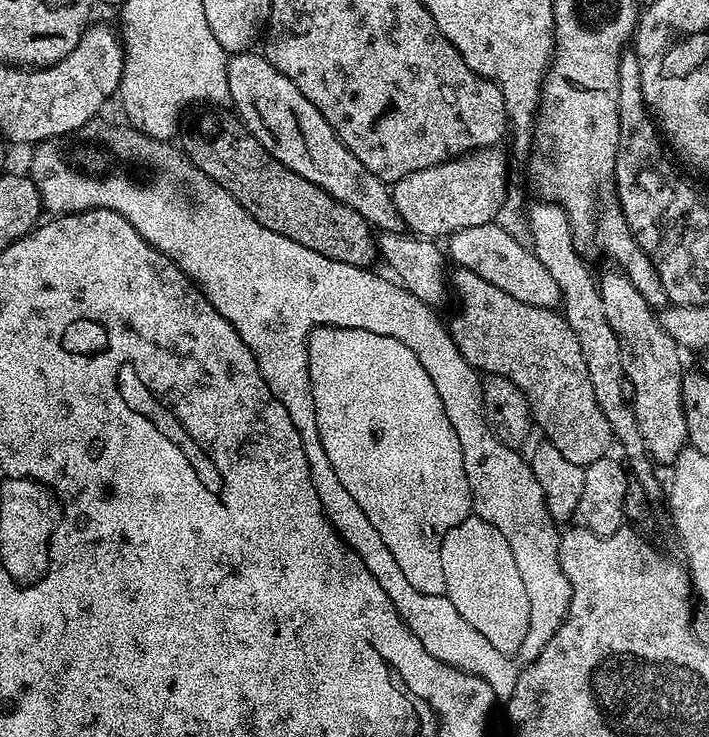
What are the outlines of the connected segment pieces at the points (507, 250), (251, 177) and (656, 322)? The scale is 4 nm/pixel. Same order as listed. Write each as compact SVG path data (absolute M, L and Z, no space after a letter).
M500 222L458 230L447 237L446 252L456 268L474 270L478 278L486 278L490 286L498 286L498 290L510 294L510 298L518 298L518 302L526 302L526 306L555 309L561 303L558 282L554 282L550 270L538 262L525 241L523 244L522 241L515 240Z
M204 106L192 121L183 125L178 144L188 160L202 174L206 174L222 190L226 190L266 230L307 246L322 254L322 258L334 258L334 262L346 262L346 266L371 269L378 260L378 240L373 229L358 214L342 202L338 202L326 190L306 182L302 174L294 174L282 162L278 162L245 128L235 111L220 106Z
M619 270L611 271L601 275L598 283L610 330L618 334L618 346L622 346L624 378L634 385L634 396L630 401L632 411L636 414L648 455L657 465L672 466L689 443L682 406L682 382L686 373L684 368L680 369L682 352L674 338L662 330L659 315L648 305L646 298L642 298L630 277Z

